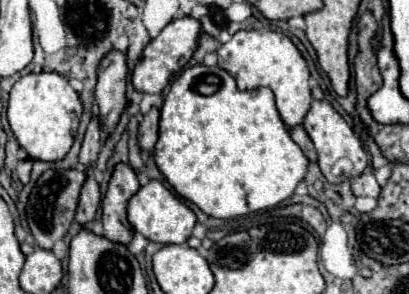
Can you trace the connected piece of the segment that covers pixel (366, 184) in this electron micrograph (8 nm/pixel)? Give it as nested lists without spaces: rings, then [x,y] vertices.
[[[367,168],[361,176],[357,176],[357,178],[351,180],[351,190],[353,190],[355,196],[371,196],[371,198],[377,198],[381,188],[379,188],[373,172]]]

